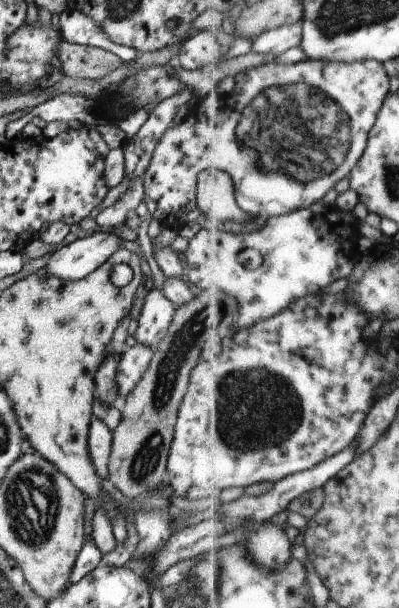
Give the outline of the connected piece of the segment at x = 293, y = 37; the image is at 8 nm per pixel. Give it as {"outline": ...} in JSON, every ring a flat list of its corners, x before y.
{"outline":[[299,24,284,25,261,34,248,48,259,53,281,55,300,45,302,41,303,28]]}

